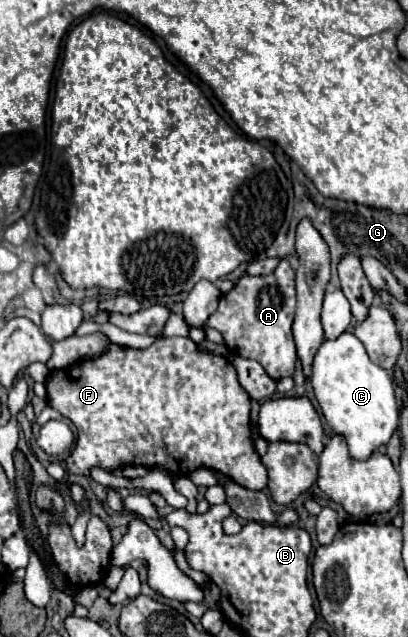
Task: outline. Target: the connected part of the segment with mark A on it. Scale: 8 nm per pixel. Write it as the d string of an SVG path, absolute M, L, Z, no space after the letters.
M287 258L279 260L273 274L259 278L239 278L235 288L221 296L219 308L205 324L223 334L227 348L243 358L257 360L273 380L295 374L297 348L291 334L295 314L295 272Z

